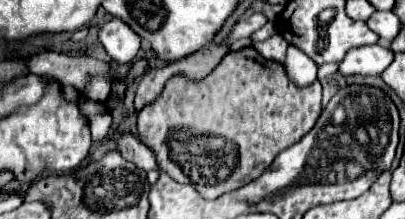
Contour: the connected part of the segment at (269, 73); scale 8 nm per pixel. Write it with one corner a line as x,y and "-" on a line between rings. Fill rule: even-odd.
246,47
230,51
214,71
200,81
172,77
158,99
138,113
138,133
142,143
152,147
160,171
166,171
176,181
194,185
200,197
214,201
220,195
258,179
280,151
298,143
314,127
322,111
320,99
322,87
318,81
300,89
290,83
280,63
266,61
254,47

